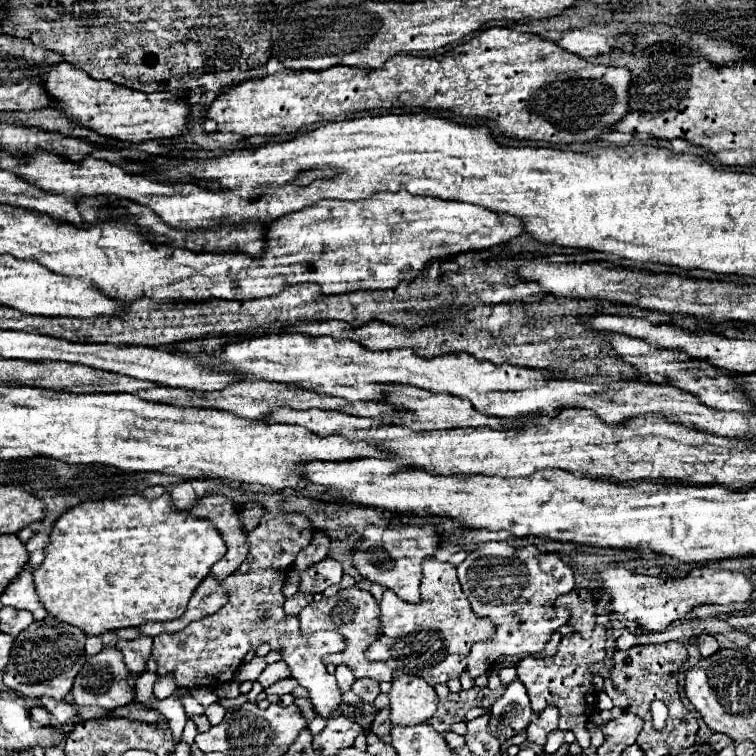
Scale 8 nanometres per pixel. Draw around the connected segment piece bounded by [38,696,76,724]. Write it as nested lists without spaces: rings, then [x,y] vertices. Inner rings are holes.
[[[44,696],[44,698],[38,698],[40,700],[40,704],[56,718],[56,722],[58,724],[68,724],[70,720],[74,720],[74,716],[76,716],[76,710],[72,708],[72,704],[68,704],[68,700],[52,700],[52,698],[48,698],[48,696]]]

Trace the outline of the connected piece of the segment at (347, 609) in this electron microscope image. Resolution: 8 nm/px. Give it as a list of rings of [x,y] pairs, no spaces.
[[[358,586],[352,588],[344,588],[340,590],[336,596],[332,598],[322,598],[320,602],[312,602],[308,604],[300,614],[300,626],[304,632],[314,632],[314,630],[340,630],[340,634],[344,634],[344,638],[348,640],[344,652],[332,654],[330,660],[332,664],[346,664],[350,666],[350,670],[354,672],[356,678],[374,678],[378,682],[384,680],[392,680],[392,670],[384,664],[384,662],[370,662],[364,658],[364,650],[366,646],[376,640],[378,636],[378,604],[374,600],[374,596],[366,590],[360,590]]]

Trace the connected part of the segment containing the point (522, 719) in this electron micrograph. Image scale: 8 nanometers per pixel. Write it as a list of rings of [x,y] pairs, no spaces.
[[[514,680],[506,688],[506,692],[494,702],[494,706],[490,708],[490,716],[492,732],[496,732],[500,744],[526,730],[526,726],[534,718],[534,712],[530,708],[526,688],[522,686],[520,680]]]

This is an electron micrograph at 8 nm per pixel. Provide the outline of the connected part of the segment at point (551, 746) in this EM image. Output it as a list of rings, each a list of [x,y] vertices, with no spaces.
[[[556,730],[548,736],[548,744],[544,746],[544,750],[546,752],[556,752],[560,748],[560,744],[564,744],[564,742],[568,742],[568,744],[574,742],[574,734],[570,730]]]

